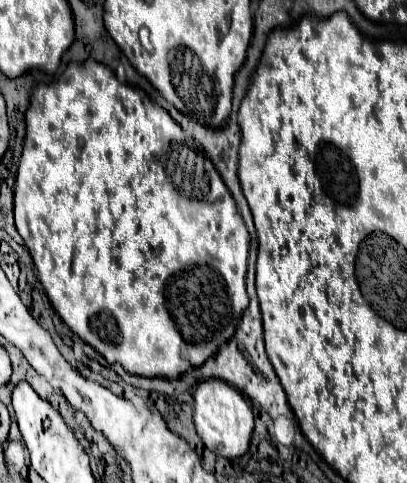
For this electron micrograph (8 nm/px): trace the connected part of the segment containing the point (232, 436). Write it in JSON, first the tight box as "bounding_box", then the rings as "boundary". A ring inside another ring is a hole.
{"bounding_box":[194,378,254,458],"boundary":[[[210,378],[200,382],[194,390],[194,424],[204,446],[222,458],[238,458],[250,446],[250,436],[254,430],[254,416],[250,402],[242,392],[232,388],[224,380]]]}

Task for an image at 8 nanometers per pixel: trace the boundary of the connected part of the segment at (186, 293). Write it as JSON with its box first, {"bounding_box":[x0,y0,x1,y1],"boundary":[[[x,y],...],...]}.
{"bounding_box":[14,60,250,380],"boundary":[[[86,60],[84,64],[68,64],[68,68],[50,86],[50,90],[48,84],[40,84],[34,88],[30,108],[26,112],[26,138],[14,186],[14,216],[16,228],[32,256],[34,266],[38,266],[40,282],[56,314],[74,334],[78,334],[86,344],[100,352],[110,364],[118,362],[130,374],[172,380],[180,378],[190,368],[202,366],[218,352],[222,344],[226,344],[234,336],[242,312],[248,306],[244,280],[250,236],[236,208],[236,202],[222,182],[212,160],[196,144],[186,144],[184,130],[172,120],[172,116],[168,116],[168,112],[164,112],[164,108],[152,102],[142,90],[118,82],[112,70],[96,60]]]}

